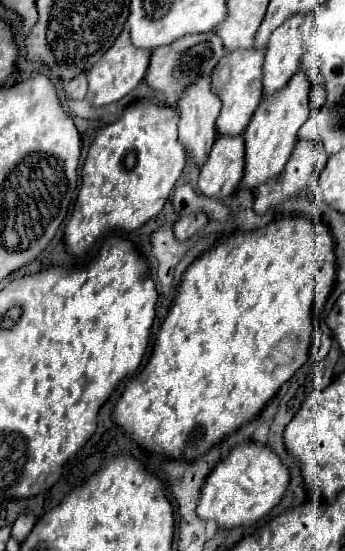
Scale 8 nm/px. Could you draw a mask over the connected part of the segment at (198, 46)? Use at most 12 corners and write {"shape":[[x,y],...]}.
{"shape":[[213,32],[153,50],[145,80],[177,110],[181,90],[223,58]]}

